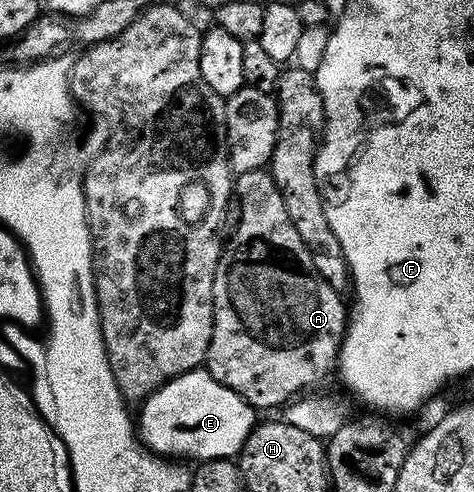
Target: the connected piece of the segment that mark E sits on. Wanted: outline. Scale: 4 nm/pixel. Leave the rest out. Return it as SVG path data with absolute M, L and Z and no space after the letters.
M205 368L190 370L166 382L156 392L146 397L146 401L141 403L140 410L142 415L137 415L136 426L140 431L141 441L147 447L150 445L155 450L155 455L169 456L174 460L194 458L195 463L207 462L213 458L234 458L256 425L255 407L249 406L236 392L224 388L224 384L216 381Z

